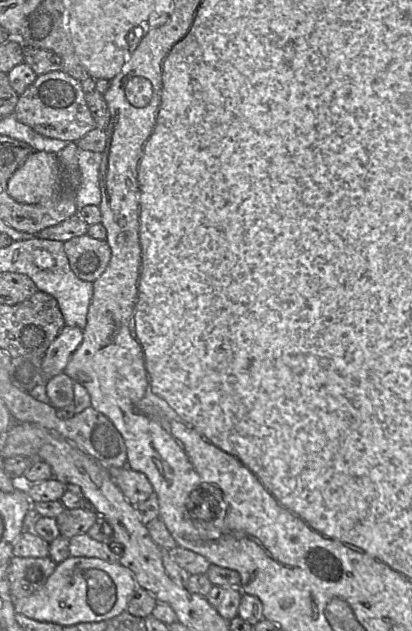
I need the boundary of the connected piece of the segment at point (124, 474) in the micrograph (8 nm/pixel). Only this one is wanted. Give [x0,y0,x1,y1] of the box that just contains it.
[111,467,154,505]

